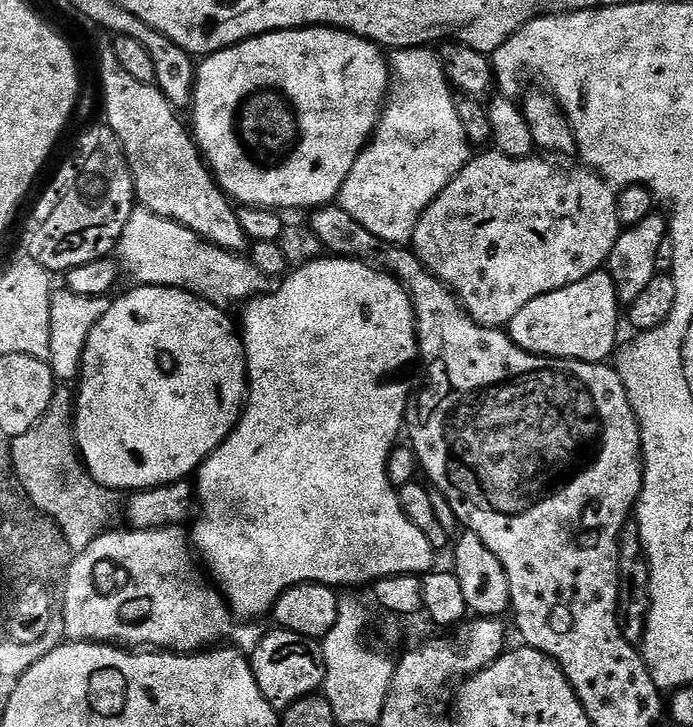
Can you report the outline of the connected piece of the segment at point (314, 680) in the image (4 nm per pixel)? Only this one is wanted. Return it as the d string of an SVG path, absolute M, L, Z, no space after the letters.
M273 627L265 631L262 642L251 652L250 663L258 682L258 690L262 690L266 702L270 702L270 706L277 710L289 708L294 702L323 689L326 666L324 650L319 640L311 640L285 628Z

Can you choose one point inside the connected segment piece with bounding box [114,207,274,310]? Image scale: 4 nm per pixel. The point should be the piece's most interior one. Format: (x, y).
(164, 253)

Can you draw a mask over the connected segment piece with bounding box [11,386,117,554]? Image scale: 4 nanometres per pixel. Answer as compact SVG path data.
M57 387L44 417L26 434L11 441L12 468L24 483L27 503L53 521L70 542L73 553L79 554L96 536L109 531L108 523L116 516L117 493L97 482L80 459L74 431L74 392L68 388L71 387Z

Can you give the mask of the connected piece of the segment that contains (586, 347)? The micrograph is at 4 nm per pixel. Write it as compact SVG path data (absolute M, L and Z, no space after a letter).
M601 270L591 272L586 278L574 282L562 290L554 290L550 294L542 294L542 298L534 298L534 302L526 302L526 306L522 306L522 310L518 310L518 314L514 314L512 321L506 325L506 331L519 348L535 356L548 356L551 360L581 360L582 362L590 362L591 364L603 364L609 359L607 356L610 355L612 351L612 355L617 351L618 343L616 344L616 331L619 330L620 324L622 328L622 305L620 299L616 296L614 282L610 278L610 274L606 270Z

